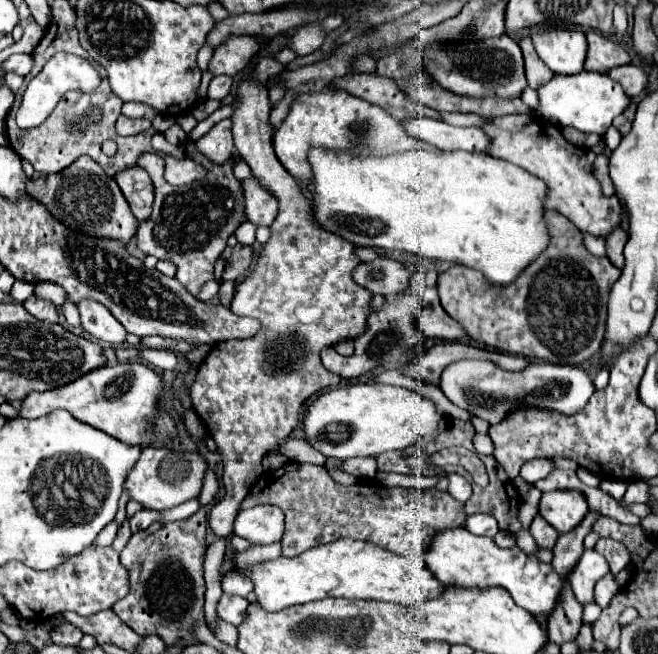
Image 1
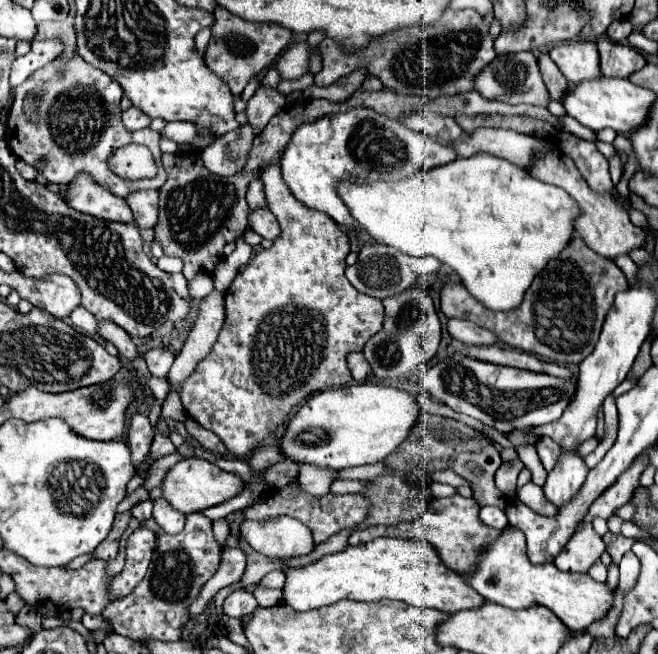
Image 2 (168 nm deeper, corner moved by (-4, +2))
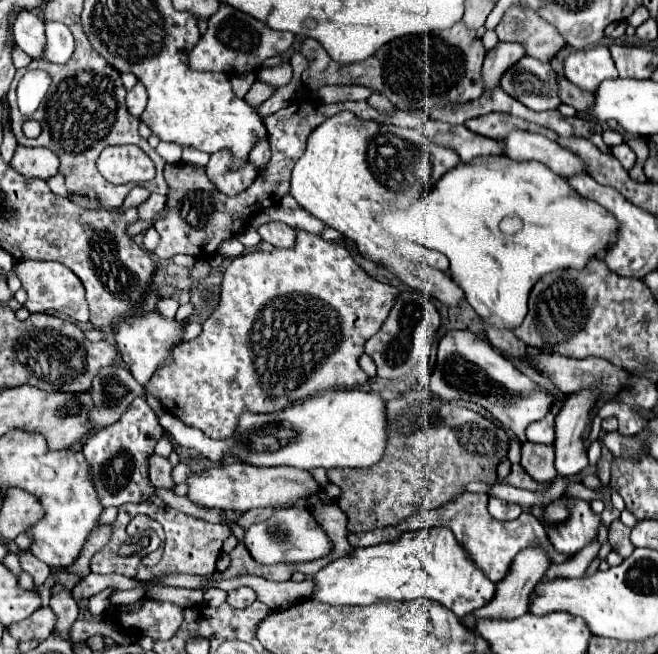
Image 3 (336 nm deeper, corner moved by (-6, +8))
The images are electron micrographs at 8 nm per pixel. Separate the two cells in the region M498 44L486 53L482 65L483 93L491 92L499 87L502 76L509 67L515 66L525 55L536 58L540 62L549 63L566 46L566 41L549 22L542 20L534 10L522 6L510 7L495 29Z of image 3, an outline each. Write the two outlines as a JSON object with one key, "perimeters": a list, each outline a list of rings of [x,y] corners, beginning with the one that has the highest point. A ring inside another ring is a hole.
{"perimeters":[[[[522,6],[510,7],[495,29],[499,42],[518,43],[523,46],[525,55],[540,62],[549,63],[566,46],[566,41],[549,22],[542,20],[534,10]]],[[[498,41],[495,48],[486,53],[482,65],[483,93],[496,90],[509,67],[515,66],[524,56],[525,50],[521,44]]]]}

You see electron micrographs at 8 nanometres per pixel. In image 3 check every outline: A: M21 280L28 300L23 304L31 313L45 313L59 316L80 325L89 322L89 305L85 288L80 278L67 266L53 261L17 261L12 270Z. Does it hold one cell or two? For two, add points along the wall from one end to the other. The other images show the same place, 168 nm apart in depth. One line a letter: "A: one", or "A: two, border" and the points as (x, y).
A: one

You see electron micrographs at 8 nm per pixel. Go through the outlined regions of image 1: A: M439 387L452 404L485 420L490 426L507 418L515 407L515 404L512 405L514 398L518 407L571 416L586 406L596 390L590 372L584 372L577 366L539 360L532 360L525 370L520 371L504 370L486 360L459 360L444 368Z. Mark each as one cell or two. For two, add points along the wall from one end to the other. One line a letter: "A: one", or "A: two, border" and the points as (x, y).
A: one

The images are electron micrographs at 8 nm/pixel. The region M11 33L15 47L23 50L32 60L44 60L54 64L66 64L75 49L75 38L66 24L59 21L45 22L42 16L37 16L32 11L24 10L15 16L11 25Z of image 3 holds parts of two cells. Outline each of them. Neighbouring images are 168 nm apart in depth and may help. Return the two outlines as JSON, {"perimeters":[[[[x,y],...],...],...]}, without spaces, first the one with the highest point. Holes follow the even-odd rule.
{"perimeters":[[[[24,10],[15,16],[11,25],[15,47],[23,50],[32,60],[45,59],[45,21],[32,11]]],[[[45,22],[45,37],[45,59],[58,65],[66,64],[75,49],[72,31],[63,22]]]]}

